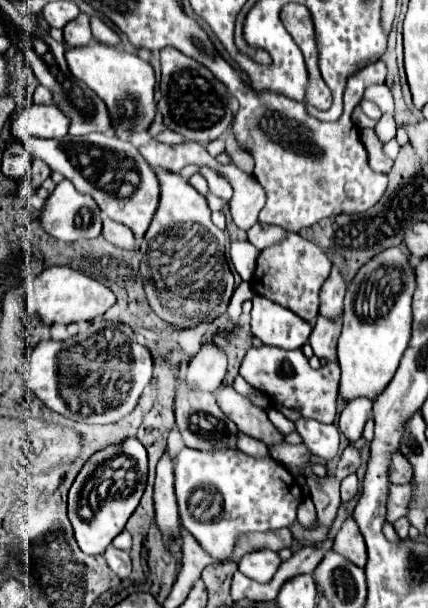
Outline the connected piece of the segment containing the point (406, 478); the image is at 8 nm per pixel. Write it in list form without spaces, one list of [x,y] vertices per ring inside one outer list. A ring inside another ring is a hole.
[[[402,452],[392,456],[392,484],[408,484],[412,482],[412,464],[404,458]]]

